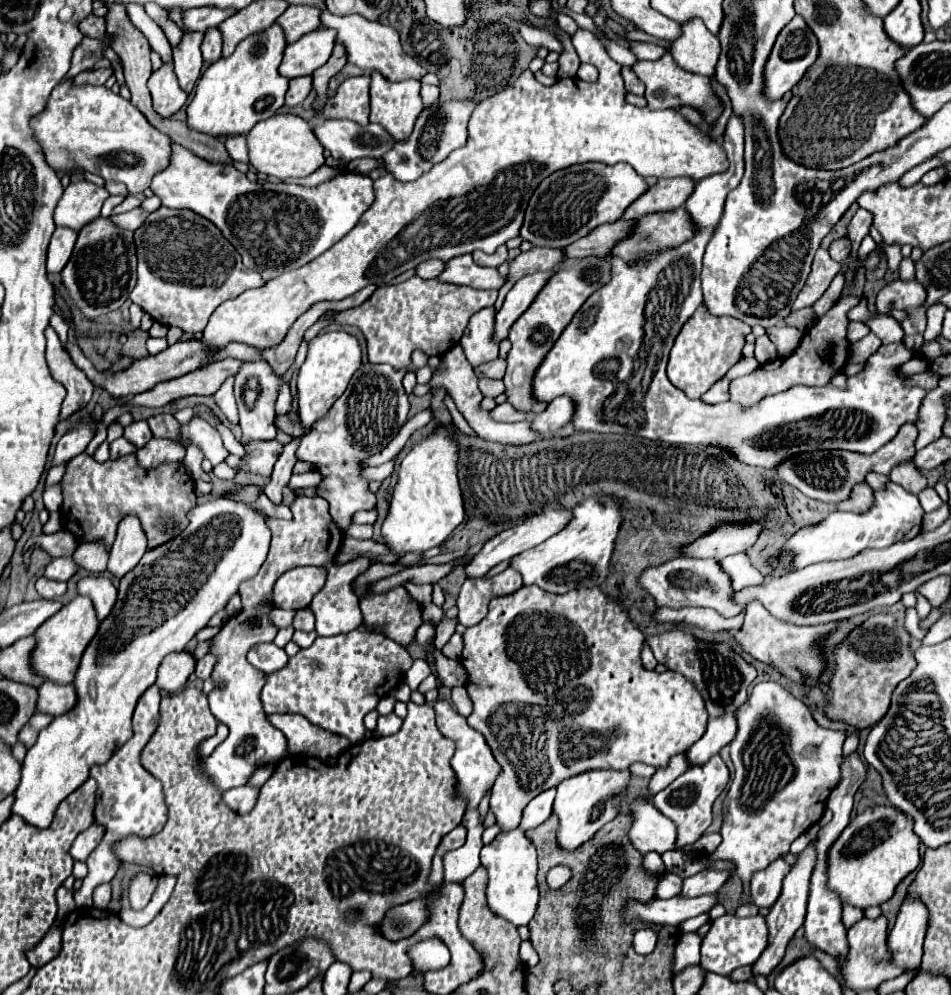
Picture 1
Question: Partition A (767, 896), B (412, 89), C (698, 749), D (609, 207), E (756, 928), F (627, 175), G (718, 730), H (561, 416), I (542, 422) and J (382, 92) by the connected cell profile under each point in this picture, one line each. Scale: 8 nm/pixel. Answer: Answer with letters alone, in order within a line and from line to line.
A
B J
C G
D F
E
H I

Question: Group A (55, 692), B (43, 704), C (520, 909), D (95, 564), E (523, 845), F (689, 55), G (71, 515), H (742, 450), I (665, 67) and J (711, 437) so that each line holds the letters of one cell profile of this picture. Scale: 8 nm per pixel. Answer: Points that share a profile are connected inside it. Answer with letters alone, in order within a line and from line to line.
A B
C E
D
F
G
H J
I

